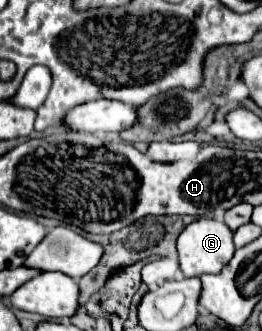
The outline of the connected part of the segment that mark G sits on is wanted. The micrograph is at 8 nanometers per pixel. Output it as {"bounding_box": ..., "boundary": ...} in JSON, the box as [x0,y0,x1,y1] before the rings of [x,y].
{"bounding_box":[177,218,235,276],"boundary":[[[199,218],[191,222],[177,240],[179,252],[179,266],[185,276],[201,276],[201,274],[219,274],[219,270],[231,260],[235,246],[233,246],[233,232],[225,222],[213,218]]]}

